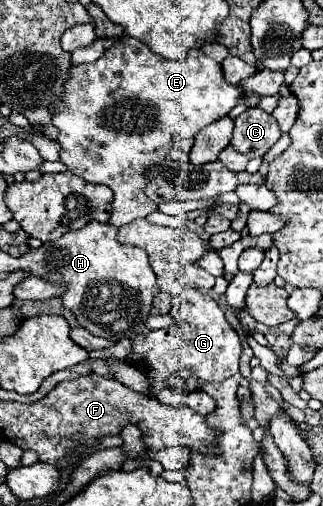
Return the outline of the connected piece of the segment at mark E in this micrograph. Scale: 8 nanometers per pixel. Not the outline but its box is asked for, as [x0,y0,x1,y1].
[52,36,242,226]

